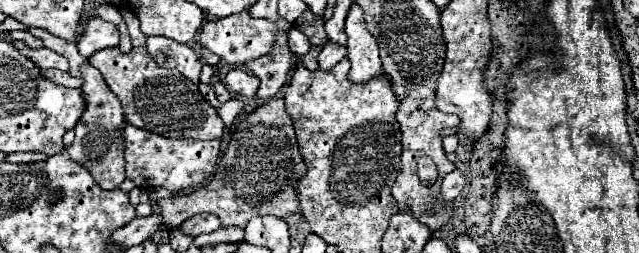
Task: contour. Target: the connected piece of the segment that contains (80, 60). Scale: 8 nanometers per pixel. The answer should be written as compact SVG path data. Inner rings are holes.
M31 27L29 29L35 37L43 39L45 47L51 49L51 51L57 51L61 53L63 57L67 57L69 65L71 65L71 73L77 75L77 77L83 77L85 79L85 85L81 87L83 95L85 95L85 101L87 101L87 109L85 113L81 115L81 119L77 121L75 125L75 141L67 147L67 153L73 161L77 161L79 165L83 165L91 177L95 179L95 183L101 187L101 189L117 189L123 181L125 181L125 159L123 159L123 135L121 135L121 129L123 129L123 121L125 121L125 115L123 115L123 109L121 109L121 103L119 99L111 93L111 89L107 87L103 75L89 65L89 61L85 57L79 55L77 51L77 45L71 43L71 41L61 41L59 37L47 33L45 29L39 29L39 27Z

